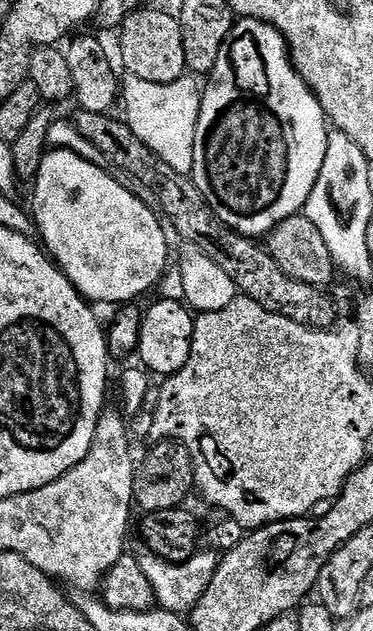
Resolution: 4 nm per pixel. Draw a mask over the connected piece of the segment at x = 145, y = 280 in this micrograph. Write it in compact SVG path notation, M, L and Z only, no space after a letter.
M49 149L34 182L36 190L32 193L30 213L43 248L68 276L68 282L80 292L81 297L89 303L101 301L104 305L120 307L135 302L135 297L142 296L147 289L157 288L170 264L170 251L162 235L157 210L134 196L127 184L119 181L119 176L111 175L116 176L103 164L87 161L74 151Z

